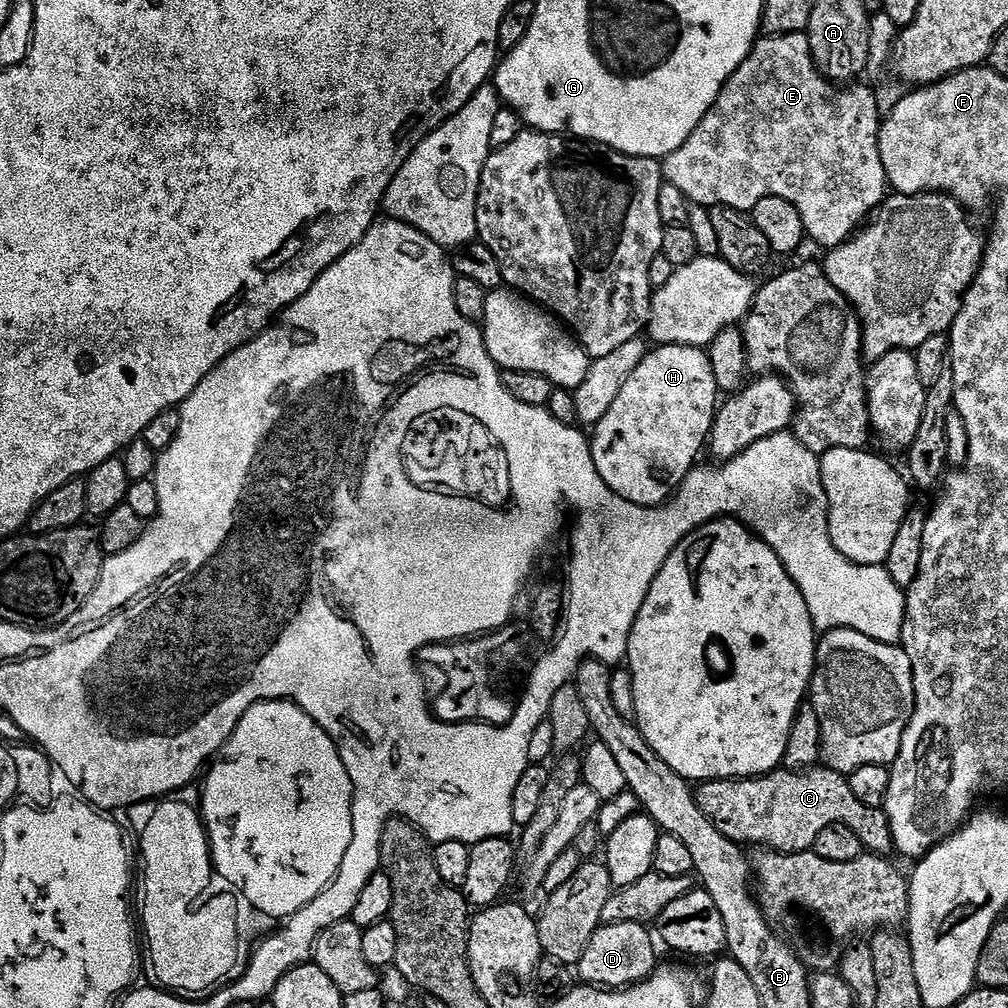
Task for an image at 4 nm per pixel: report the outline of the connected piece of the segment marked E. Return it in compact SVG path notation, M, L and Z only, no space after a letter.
M795 32L785 36L765 35L763 38L757 39L750 50L750 54L742 62L742 66L738 66L738 70L734 70L734 74L718 94L714 106L710 106L706 118L702 118L702 122L698 122L694 134L690 134L690 138L686 138L686 142L682 146L678 146L678 150L674 150L668 156L663 157L664 179L670 186L678 186L678 190L682 190L682 194L686 194L689 202L703 204L709 210L718 207L733 208L748 214L751 213L754 206L758 206L758 202L762 202L762 198L770 198L771 196L786 198L786 202L790 202L798 210L798 214L802 214L804 230L807 239L811 243L813 240L814 243L821 244L824 250L831 250L840 244L845 244L847 240L852 239L857 229L884 203L886 193L890 188L888 175L882 166L882 154L880 153L882 109L878 103L877 93L875 91L871 92L868 88L856 87L860 86L852 86L847 90L841 90L821 74L814 62L810 42L804 32Z

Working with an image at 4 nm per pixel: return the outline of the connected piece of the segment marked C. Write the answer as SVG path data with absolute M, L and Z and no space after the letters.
M827 766L810 768L806 772L777 770L747 780L706 780L695 789L696 801L735 844L760 844L761 849L786 854L811 852L818 834L826 826L845 824L858 834L865 849L877 856L887 857L893 851L890 822L883 808L866 806L850 790L845 773Z

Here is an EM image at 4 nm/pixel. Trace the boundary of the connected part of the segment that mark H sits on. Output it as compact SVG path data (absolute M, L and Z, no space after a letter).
M662 344L653 347L644 355L642 362L638 362L638 370L634 370L634 374L630 374L630 378L626 378L618 398L614 398L610 410L606 410L606 418L602 418L602 422L595 424L593 432L596 433L591 433L590 443L594 466L598 466L598 474L602 474L602 482L606 482L606 486L610 486L610 490L614 490L614 494L618 494L643 508L655 508L668 503L669 500L673 499L676 489L684 481L686 474L690 474L690 470L697 467L699 460L696 459L699 458L700 451L702 453L705 451L708 437L712 435L712 422L716 418L718 407L716 396L718 397L718 389L714 382L714 370L710 366L710 358L705 349L678 346L677 344Z

